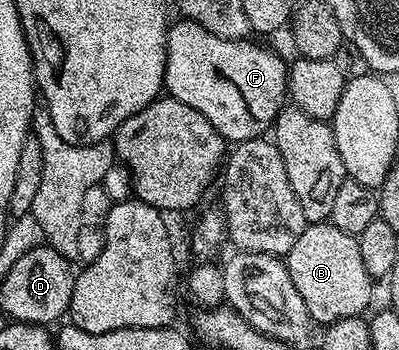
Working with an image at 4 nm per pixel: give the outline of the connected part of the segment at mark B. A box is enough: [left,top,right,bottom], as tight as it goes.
[286,222,374,326]

